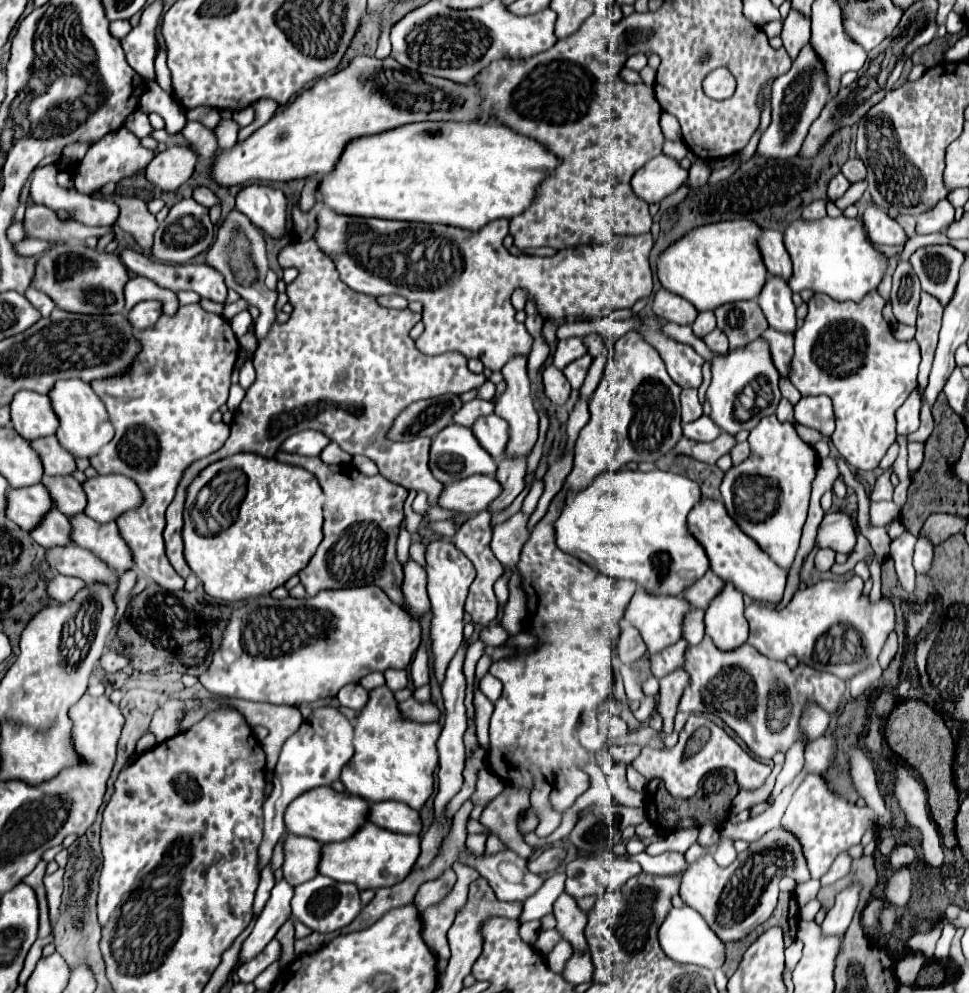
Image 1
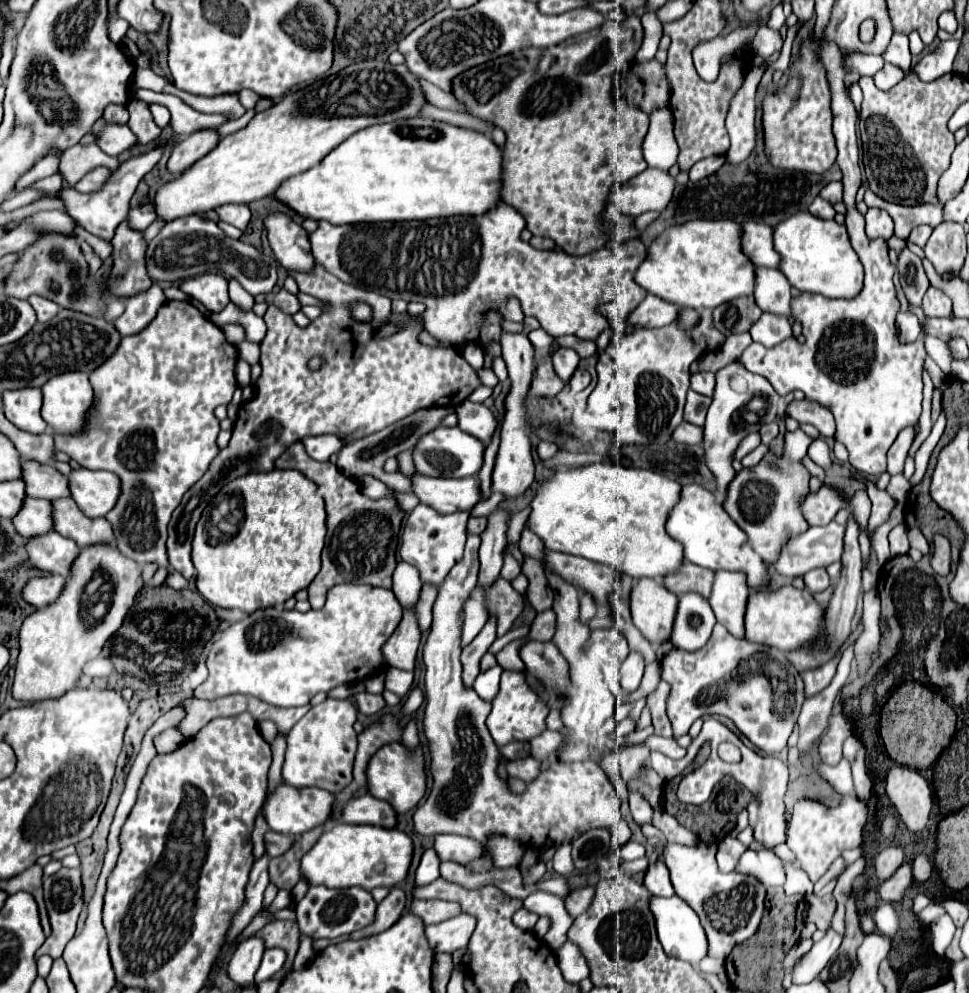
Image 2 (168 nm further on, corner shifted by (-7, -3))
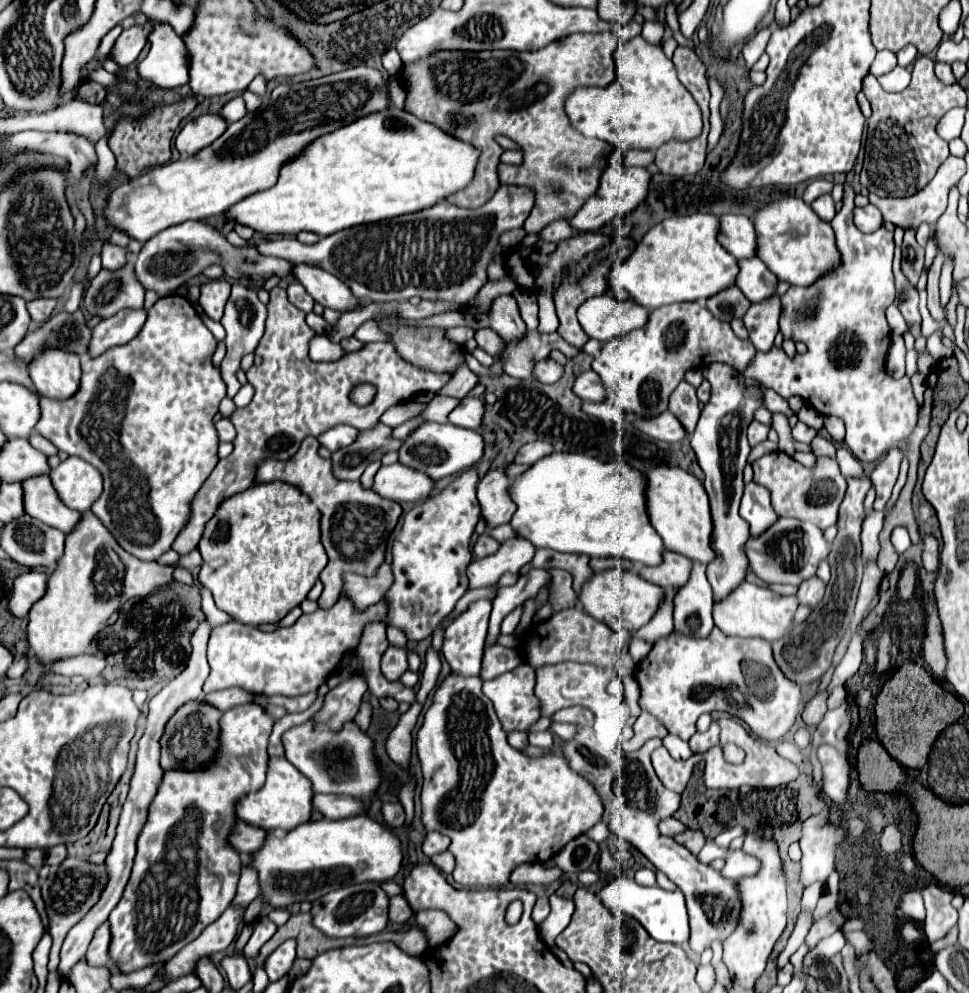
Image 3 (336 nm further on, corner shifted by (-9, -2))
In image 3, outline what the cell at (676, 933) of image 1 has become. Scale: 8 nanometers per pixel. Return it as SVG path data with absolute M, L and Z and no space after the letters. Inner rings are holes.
M621 875L615 881L611 881L607 887L603 887L599 891L599 897L615 913L635 917L655 941L675 943L675 945L683 945L683 943L689 941L689 935L691 935L689 913L687 913L687 907L685 907L685 897L679 889L665 891L661 887L641 887L633 879Z

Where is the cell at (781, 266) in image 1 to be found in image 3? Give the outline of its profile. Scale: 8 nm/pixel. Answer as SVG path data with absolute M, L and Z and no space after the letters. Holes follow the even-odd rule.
M723 215L723 227L719 229L719 241L739 261L757 257L759 237L755 231L755 223L751 219L743 219L741 215Z

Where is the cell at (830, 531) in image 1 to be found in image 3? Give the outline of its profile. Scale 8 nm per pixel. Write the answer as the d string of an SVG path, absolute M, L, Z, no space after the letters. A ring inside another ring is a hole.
M777 519L775 525L769 527L759 539L747 541L747 557L749 567L761 577L765 583L791 583L799 585L805 579L811 579L823 559L831 553L831 545L825 541L823 531L813 523L803 523L797 519Z

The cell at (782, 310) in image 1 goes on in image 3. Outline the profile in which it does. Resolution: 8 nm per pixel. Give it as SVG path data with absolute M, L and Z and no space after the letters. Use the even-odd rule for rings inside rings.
M743 259L739 261L739 279L737 287L751 303L761 303L773 295L777 295L777 275L759 259Z

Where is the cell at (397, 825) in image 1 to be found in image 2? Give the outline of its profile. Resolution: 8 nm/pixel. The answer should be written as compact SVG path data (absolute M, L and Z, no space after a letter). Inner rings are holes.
M371 794L351 798L343 808L343 822L347 824L373 824L383 828L395 826L395 810L383 800L373 798Z

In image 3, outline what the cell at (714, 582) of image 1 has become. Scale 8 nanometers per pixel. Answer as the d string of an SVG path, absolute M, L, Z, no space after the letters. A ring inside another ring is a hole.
M665 551L663 563L659 567L643 567L639 573L643 573L647 581L657 583L663 589L675 589L675 587L683 587L687 583L691 565L693 563L687 557Z

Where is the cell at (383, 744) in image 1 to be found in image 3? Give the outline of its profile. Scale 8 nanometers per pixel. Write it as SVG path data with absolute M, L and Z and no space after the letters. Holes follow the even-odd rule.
M391 803L391 805L385 805L383 807L383 817L387 821L389 827L399 827L405 823L405 811L403 811L403 805L401 803Z

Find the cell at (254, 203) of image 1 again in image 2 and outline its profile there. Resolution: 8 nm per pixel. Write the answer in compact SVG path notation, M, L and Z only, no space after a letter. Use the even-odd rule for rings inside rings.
M273 214L265 220L271 250L287 272L311 272L315 260L311 256L307 232L285 214Z

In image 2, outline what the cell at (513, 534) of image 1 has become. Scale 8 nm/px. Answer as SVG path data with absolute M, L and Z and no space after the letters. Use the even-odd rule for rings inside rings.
M505 556L505 562L503 562L503 568L501 568L501 578L505 580L515 580L517 576L521 574L521 566L517 564L517 560L513 556Z

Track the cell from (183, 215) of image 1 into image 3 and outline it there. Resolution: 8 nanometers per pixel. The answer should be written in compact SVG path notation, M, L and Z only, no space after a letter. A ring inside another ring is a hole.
M191 221L191 223L179 223L175 227L167 227L167 231L161 231L155 235L155 239L145 241L143 249L137 255L135 273L139 283L145 289L153 289L159 295L167 295L171 289L181 287L183 283L191 281L193 277L201 275L207 267L221 265L227 273L227 277L241 281L249 279L253 283L265 281L273 275L285 277L291 273L291 263L281 257L267 257L257 251L253 243L247 243L245 247L235 247L227 241L227 237L221 233L221 229L203 223L203 221Z

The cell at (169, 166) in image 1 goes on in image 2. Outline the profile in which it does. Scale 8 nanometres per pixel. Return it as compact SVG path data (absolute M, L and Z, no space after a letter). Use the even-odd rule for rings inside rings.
M197 130L191 132L189 136L181 138L175 148L173 154L169 158L169 170L179 174L185 168L189 168L193 162L197 162L201 156L209 154L219 142L219 134L217 130Z

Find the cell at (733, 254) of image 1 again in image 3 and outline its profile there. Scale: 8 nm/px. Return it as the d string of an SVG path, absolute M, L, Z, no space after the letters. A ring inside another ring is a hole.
M683 215L683 217L663 219L661 223L657 223L647 231L647 235L637 243L637 249L633 251L631 257L627 257L625 261L617 261L611 267L611 275L609 275L611 289L613 287L625 289L635 303L657 309L681 301L705 301L717 295L719 291L733 287L739 275L739 263L719 243L717 239L719 227L721 227L721 219L717 215Z

